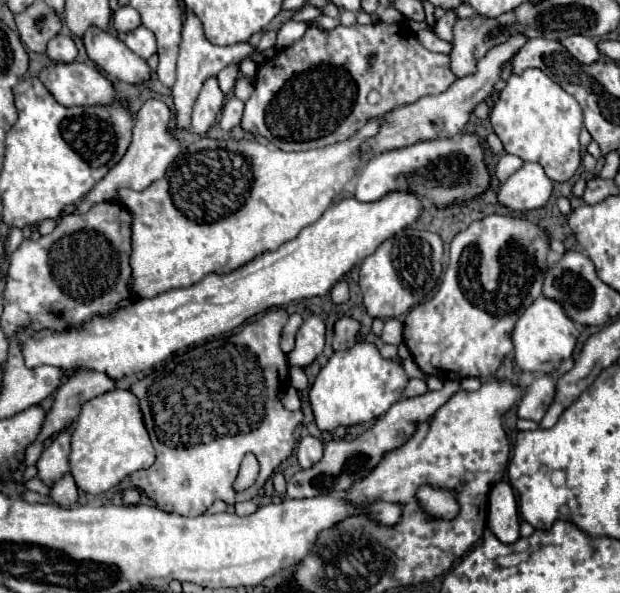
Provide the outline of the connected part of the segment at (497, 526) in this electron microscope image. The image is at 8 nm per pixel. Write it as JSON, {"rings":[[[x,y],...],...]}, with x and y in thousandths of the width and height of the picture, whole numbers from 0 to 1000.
{"rings":[[[805,811],[789,831],[789,892],[811,916],[831,916],[837,909],[837,865],[824,818]]]}

